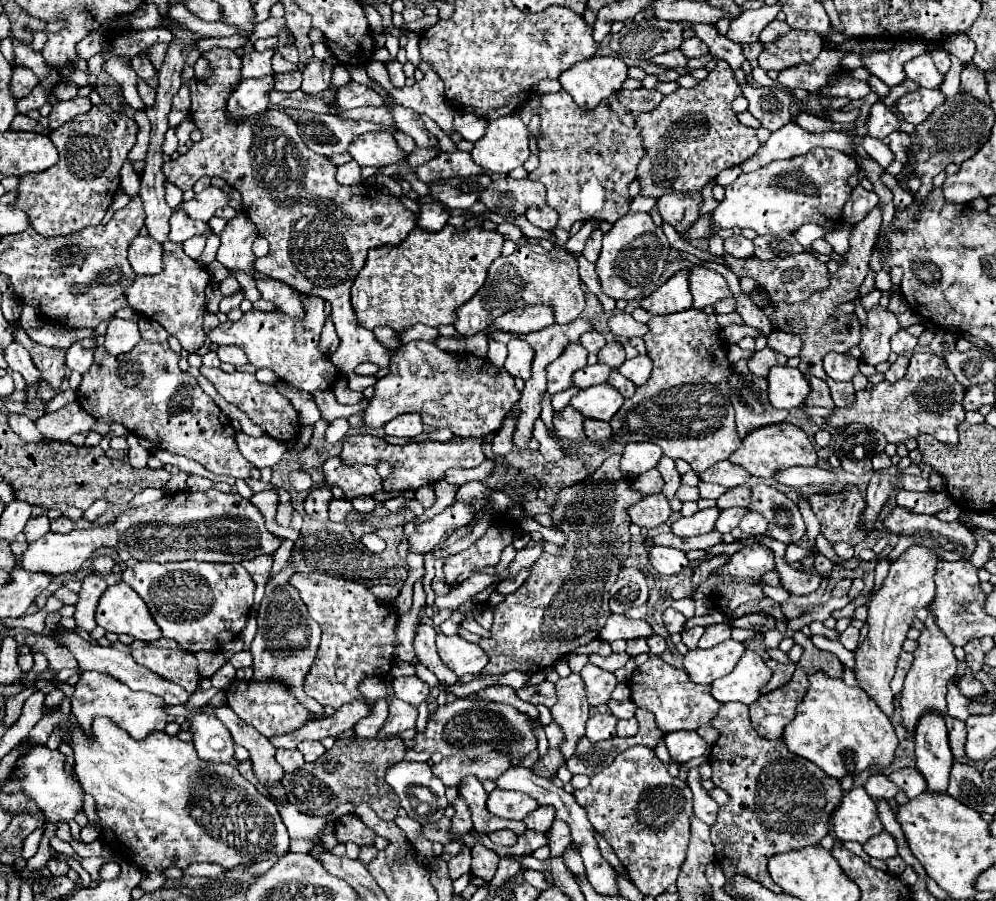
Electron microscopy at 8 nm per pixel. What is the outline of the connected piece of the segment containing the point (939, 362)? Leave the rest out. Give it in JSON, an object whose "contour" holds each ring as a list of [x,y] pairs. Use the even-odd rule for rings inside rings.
{"contour":[[[915,351],[903,379],[897,383],[883,381],[859,391],[857,401],[849,407],[835,409],[835,413],[827,419],[827,425],[839,429],[851,423],[863,423],[883,433],[889,443],[901,443],[909,437],[917,437],[919,433],[929,433],[937,441],[953,445],[959,439],[957,425],[965,419],[965,409],[961,405],[965,391],[967,389],[955,379],[943,357],[929,351]]]}

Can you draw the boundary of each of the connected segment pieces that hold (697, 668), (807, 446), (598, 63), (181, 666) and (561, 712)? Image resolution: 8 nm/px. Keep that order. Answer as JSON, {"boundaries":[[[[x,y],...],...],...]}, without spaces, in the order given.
{"boundaries":[[[[727,639],[711,649],[695,649],[683,657],[683,671],[693,683],[711,685],[715,679],[725,677],[737,665],[737,659],[745,653],[743,643]]],[[[777,423],[777,425],[765,425],[749,431],[737,451],[729,455],[729,461],[743,467],[753,477],[761,479],[773,479],[773,471],[787,469],[793,465],[815,465],[817,453],[813,443],[809,441],[807,433],[791,423]]],[[[591,57],[591,59],[585,59],[585,61],[577,63],[573,69],[563,71],[561,77],[559,77],[563,89],[575,99],[575,103],[579,107],[585,107],[585,109],[597,107],[603,99],[607,99],[609,95],[619,91],[621,83],[625,79],[627,79],[627,65],[617,57]]],[[[139,647],[133,653],[133,659],[153,673],[161,675],[163,679],[169,679],[171,683],[177,683],[187,693],[193,693],[199,685],[199,669],[197,659],[193,653],[185,649],[159,649],[159,647]]],[[[577,673],[557,681],[557,705],[551,709],[553,721],[561,727],[565,739],[559,751],[565,759],[575,753],[579,739],[585,735],[585,723],[589,719],[589,703],[585,699],[585,685]]]]}

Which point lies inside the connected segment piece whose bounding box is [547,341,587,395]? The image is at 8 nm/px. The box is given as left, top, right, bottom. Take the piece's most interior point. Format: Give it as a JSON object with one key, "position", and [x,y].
{"position":[560,373]}

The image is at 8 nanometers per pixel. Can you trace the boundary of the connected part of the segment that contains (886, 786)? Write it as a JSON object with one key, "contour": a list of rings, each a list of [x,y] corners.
{"contour":[[[873,773],[869,779],[867,779],[867,783],[865,783],[865,789],[867,789],[867,793],[871,795],[871,799],[891,799],[891,797],[895,797],[897,795],[897,791],[899,791],[899,787],[893,783],[893,781],[889,781],[889,777],[885,775],[885,773]]]}

